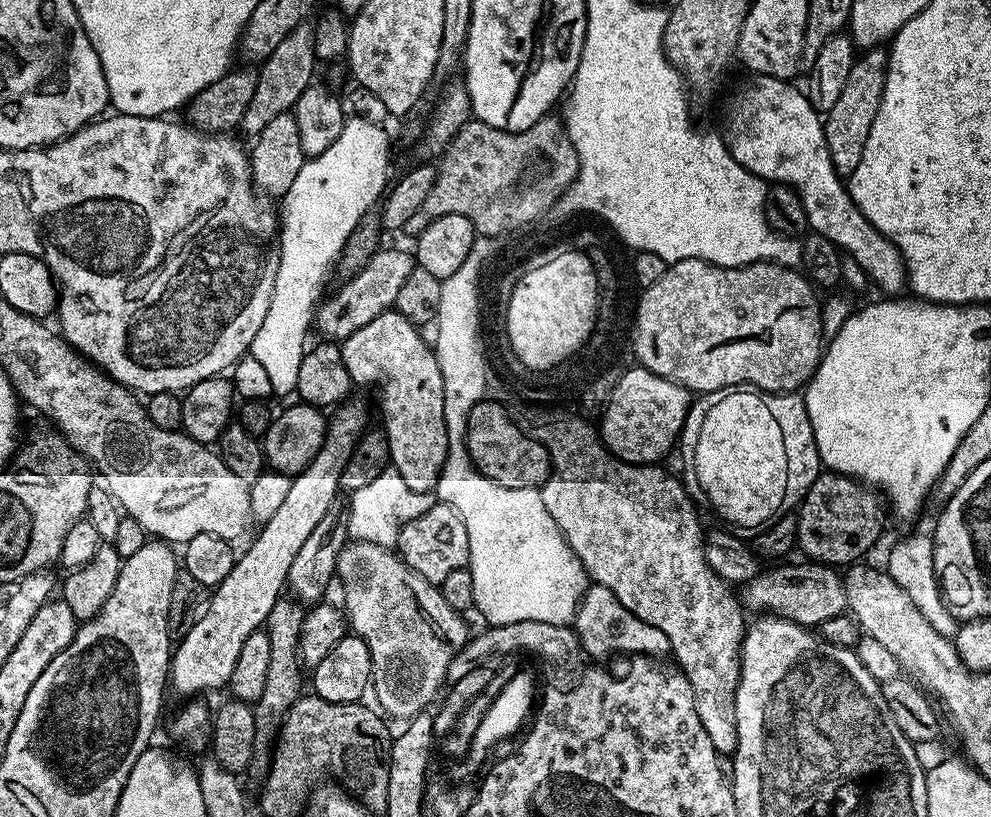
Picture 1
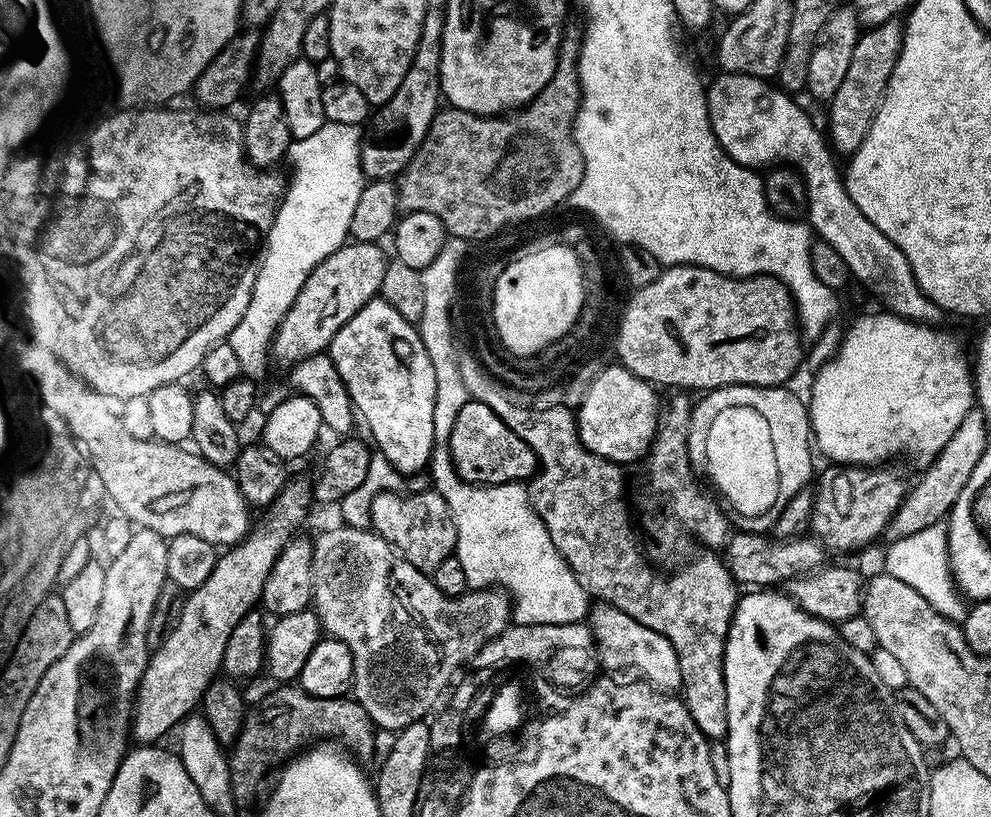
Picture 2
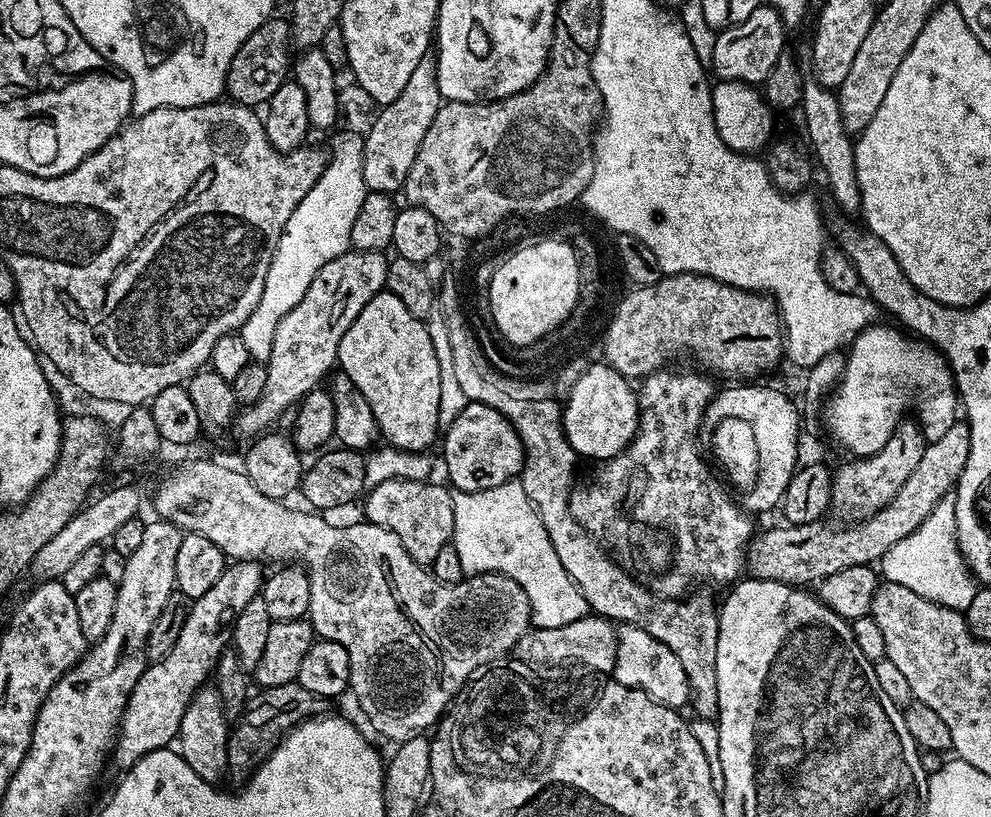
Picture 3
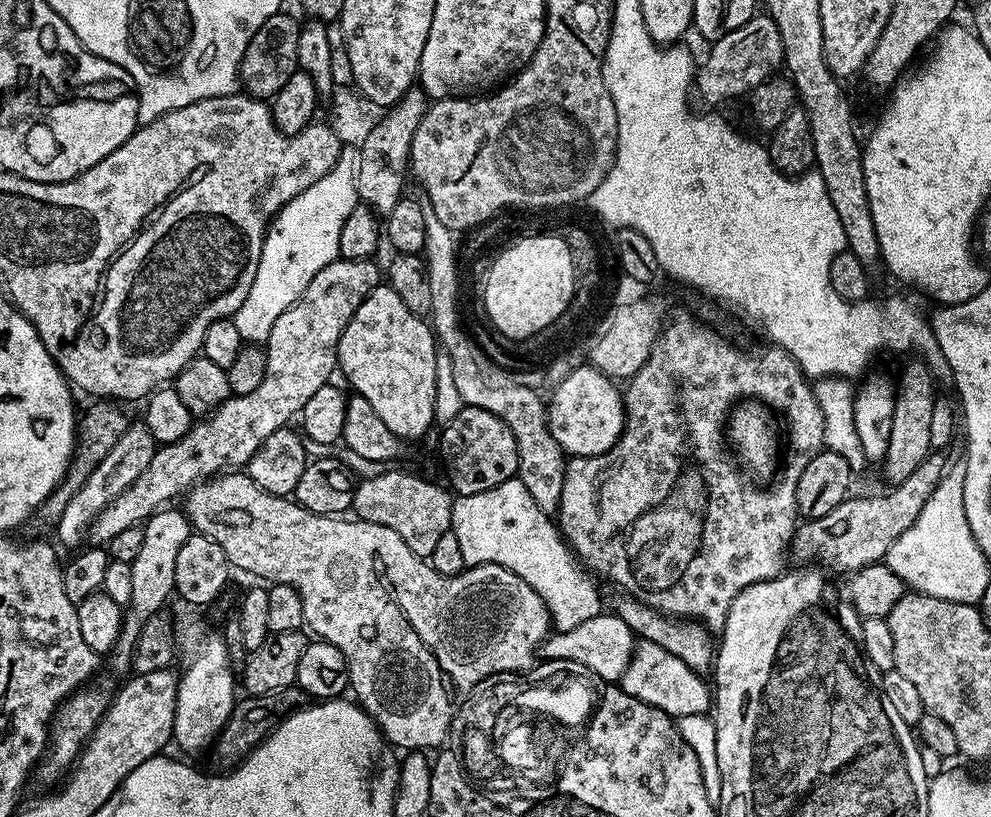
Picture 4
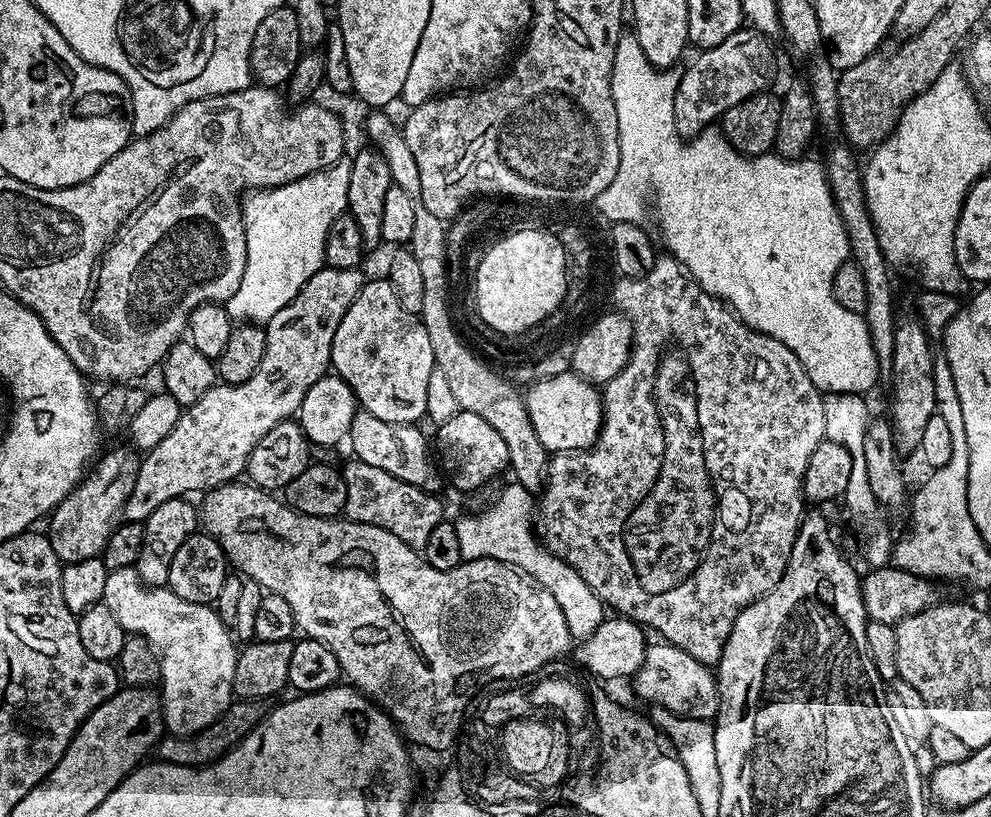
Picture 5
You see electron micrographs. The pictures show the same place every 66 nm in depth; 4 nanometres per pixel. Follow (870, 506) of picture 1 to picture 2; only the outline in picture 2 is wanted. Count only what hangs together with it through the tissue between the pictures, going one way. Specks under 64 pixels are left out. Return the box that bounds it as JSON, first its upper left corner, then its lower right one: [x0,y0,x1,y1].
[810,466,906,553]

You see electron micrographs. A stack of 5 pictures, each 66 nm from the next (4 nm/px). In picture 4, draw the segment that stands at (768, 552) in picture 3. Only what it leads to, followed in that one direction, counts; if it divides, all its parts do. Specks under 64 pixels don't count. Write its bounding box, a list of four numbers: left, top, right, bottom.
[790,454,946,574]

